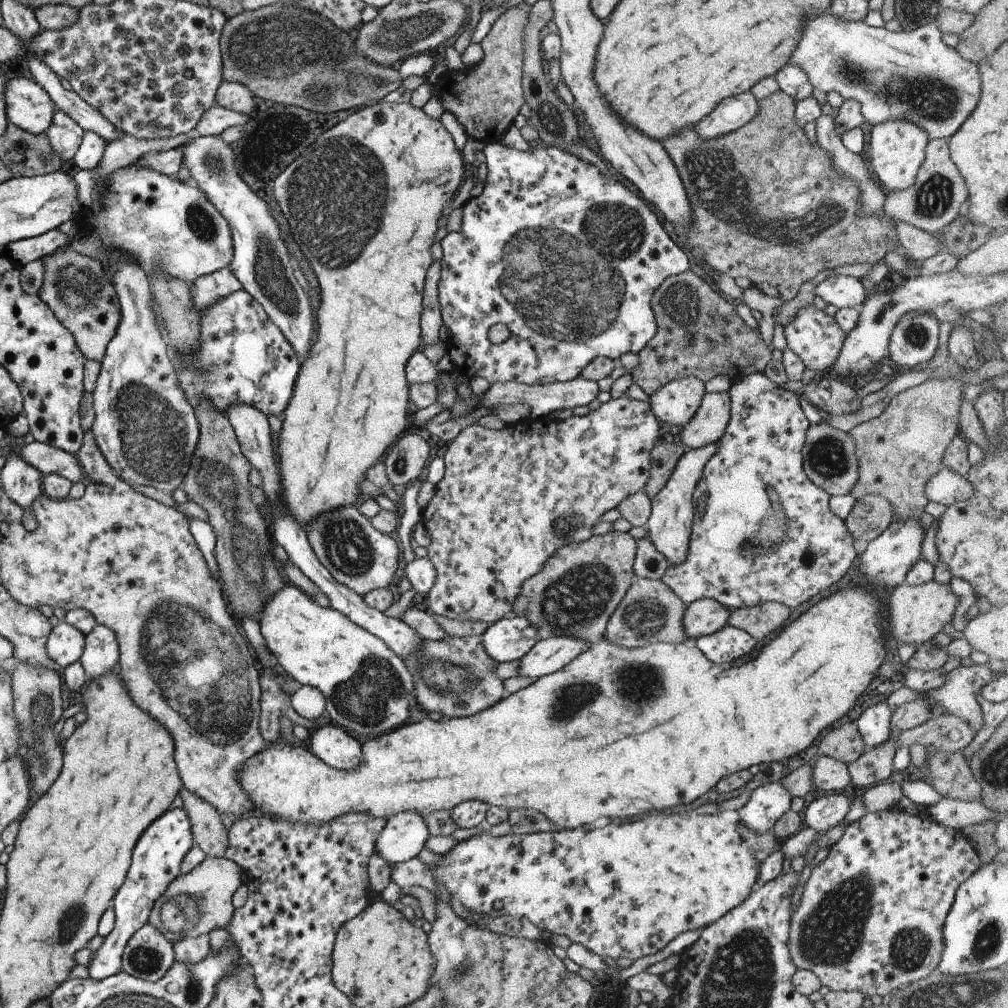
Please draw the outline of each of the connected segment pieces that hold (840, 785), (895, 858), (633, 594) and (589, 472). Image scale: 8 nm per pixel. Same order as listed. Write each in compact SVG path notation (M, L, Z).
M825 755L812 760L812 783L828 793L843 793L851 790L851 777L846 765Z
M897 806L883 812L867 813L860 820L847 826L840 840L829 850L826 860L812 868L812 874L808 882L804 884L800 904L794 910L790 920L788 949L794 967L811 971L820 980L821 985L827 986L830 991L859 991L866 997L880 995L885 999L893 991L927 978L936 970L941 960L942 928L954 903L955 893L970 876L981 868L979 856L971 841L958 830L937 824L930 818L921 820L918 816L909 814Z
M638 577L628 588L607 623L605 639L622 647L646 647L655 643L691 643L681 624L686 606L660 579Z
M627 395L603 403L598 410L590 412L587 416L573 416L563 422L547 416L542 419L529 418L517 424L510 424L502 430L488 430L477 423L462 430L458 437L448 444L448 450L446 450L446 455L443 458L445 476L436 484L434 499L428 508L421 512L422 522L432 540L428 546L427 558L434 564L437 571L437 580L434 587L428 592L430 610L434 612L435 616L439 615L460 621L481 621L489 626L510 616L514 602L521 592L523 582L541 572L546 560L549 560L556 550L569 543L589 540L593 536L592 526L601 522L600 517L606 511L616 509L618 504L627 497L643 491L650 477L652 448L665 433L660 428L657 417L651 410L651 404L648 401L632 400Z

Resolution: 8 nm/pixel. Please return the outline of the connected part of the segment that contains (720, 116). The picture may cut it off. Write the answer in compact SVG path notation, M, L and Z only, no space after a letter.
M750 91L722 100L698 125L695 132L700 139L713 140L727 136L744 127L759 112L759 104Z

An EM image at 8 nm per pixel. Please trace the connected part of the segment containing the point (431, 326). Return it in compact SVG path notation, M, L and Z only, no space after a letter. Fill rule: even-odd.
M441 261L433 262L428 268L423 287L423 310L420 318L421 344L433 346L439 342L439 330L443 325L438 284L441 278Z

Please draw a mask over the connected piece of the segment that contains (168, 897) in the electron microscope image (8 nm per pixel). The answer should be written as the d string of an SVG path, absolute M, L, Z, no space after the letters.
M206 857L191 872L179 875L166 890L166 893L154 904L149 915L148 923L154 926L162 935L173 944L174 941L209 934L213 929L225 928L230 922L235 907L232 905L234 892L243 884L241 868L232 860L215 857Z

